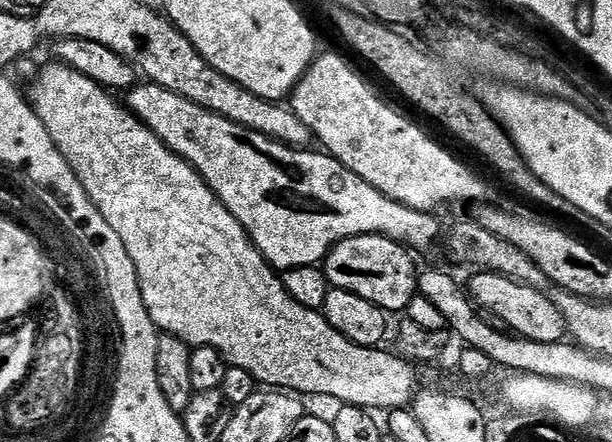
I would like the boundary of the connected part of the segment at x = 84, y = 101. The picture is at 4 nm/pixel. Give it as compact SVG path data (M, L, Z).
M52 63L42 70L41 80L35 81L30 86L29 92L27 91L27 99L33 105L33 112L41 119L43 126L47 126L47 134L51 134L51 142L55 142L59 154L63 154L63 158L67 158L67 162L71 166L71 170L75 170L79 182L83 182L83 190L87 190L91 202L95 202L99 214L103 214L103 218L107 218L109 225L114 228L115 234L119 234L119 238L123 238L123 246L127 246L127 254L131 254L131 262L135 262L143 302L158 330L181 339L193 348L219 350L222 358L232 367L243 369L249 378L261 386L272 386L277 390L288 390L290 393L304 394L306 397L330 396L333 400L341 400L337 402L342 405L366 410L378 410L377 408L392 410L412 405L413 398L419 391L419 385L417 385L418 369L410 361L401 359L392 351L389 351L390 353L381 352L385 350L380 347L364 348L343 338L343 334L339 334L339 330L335 330L335 326L331 326L331 322L327 322L327 318L318 309L308 308L295 302L295 298L291 298L291 294L287 294L284 279L265 259L265 255L253 245L253 240L245 233L244 226L227 210L227 206L223 206L223 202L207 187L204 178L183 157L170 150L135 113L129 111L124 103L116 104L109 97L112 95L101 85L91 78L79 74L75 69L68 68L66 64Z

